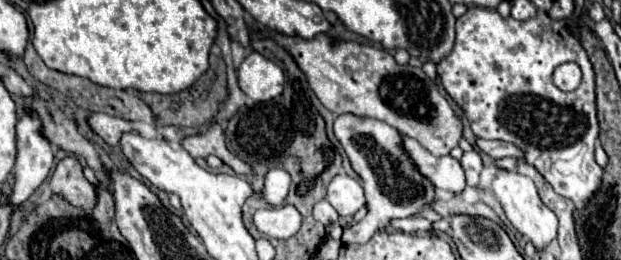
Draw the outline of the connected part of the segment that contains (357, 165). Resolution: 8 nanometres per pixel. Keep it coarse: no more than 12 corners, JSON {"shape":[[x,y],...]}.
{"shape":[[372,117],[334,119],[360,181],[380,181],[342,235],[368,243],[436,199],[402,135]]}

